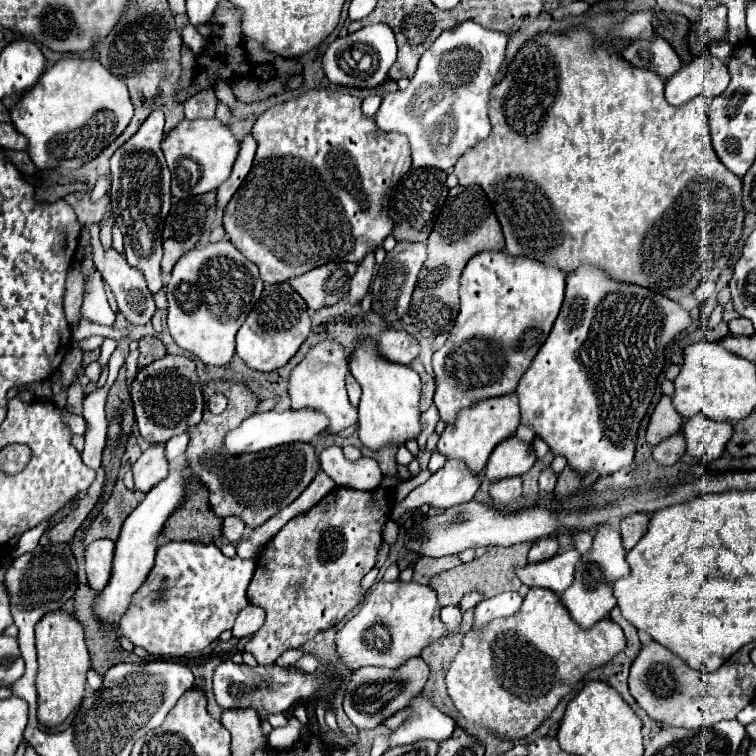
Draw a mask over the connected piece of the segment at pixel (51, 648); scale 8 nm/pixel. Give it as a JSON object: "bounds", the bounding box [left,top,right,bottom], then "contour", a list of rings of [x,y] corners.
{"bounds":[36,611,90,725],"contour":[[[50,611],[36,625],[36,649],[38,649],[38,719],[48,725],[60,725],[82,701],[86,693],[86,673],[90,669],[90,655],[84,643],[84,627],[80,621],[62,611]]]}

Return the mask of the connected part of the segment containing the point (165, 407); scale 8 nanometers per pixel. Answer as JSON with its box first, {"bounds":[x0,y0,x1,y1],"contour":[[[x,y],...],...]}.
{"bounds":[130,355,204,443],"contour":[[[166,355],[144,367],[132,381],[130,397],[138,429],[150,443],[166,443],[170,437],[188,431],[188,427],[200,423],[204,411],[202,385],[196,375],[196,365],[192,359],[182,355]]]}

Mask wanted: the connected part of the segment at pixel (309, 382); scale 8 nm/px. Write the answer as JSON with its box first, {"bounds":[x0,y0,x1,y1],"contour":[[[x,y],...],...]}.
{"bounds":[288,339,358,435],"contour":[[[324,339],[314,345],[306,357],[294,367],[288,377],[288,395],[292,401],[292,409],[318,409],[324,411],[330,419],[328,433],[336,435],[338,431],[358,423],[358,409],[350,405],[346,395],[346,375],[348,375],[348,359],[344,347],[338,341]]]}

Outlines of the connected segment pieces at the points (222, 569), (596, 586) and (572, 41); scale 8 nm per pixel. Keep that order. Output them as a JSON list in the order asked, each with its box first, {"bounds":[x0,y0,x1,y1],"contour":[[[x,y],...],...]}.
[{"bounds":[118,541,254,657],"contour":[[[170,541],[162,545],[156,553],[156,563],[142,583],[142,587],[132,597],[132,605],[118,623],[118,629],[134,645],[146,649],[150,655],[162,657],[184,657],[186,653],[202,651],[212,641],[220,637],[222,631],[232,629],[238,613],[248,605],[246,587],[252,579],[254,561],[226,557],[214,543],[194,543],[194,541]]]},{"bounds":[562,525,628,627],"contour":[[[600,525],[592,537],[592,547],[588,553],[580,555],[580,561],[576,563],[574,583],[562,593],[562,603],[568,607],[572,619],[580,627],[592,627],[600,619],[608,617],[612,607],[616,605],[616,597],[612,591],[612,585],[616,579],[628,575],[628,563],[626,563],[626,551],[622,547],[620,531],[610,525]]]},{"bounds":[454,27,744,301],"contour":[[[574,27],[566,33],[542,31],[530,37],[520,47],[516,57],[510,61],[504,79],[490,91],[492,101],[488,105],[488,117],[492,123],[492,131],[488,139],[468,149],[454,165],[454,175],[458,177],[460,185],[478,183],[492,201],[506,237],[506,251],[510,255],[526,255],[546,265],[556,265],[564,273],[574,271],[582,263],[596,263],[604,267],[614,279],[648,287],[656,293],[668,295],[674,301],[678,301],[682,295],[692,293],[702,277],[712,269],[716,259],[728,259],[732,255],[740,239],[744,219],[742,179],[732,175],[714,153],[708,127],[708,103],[696,97],[680,107],[672,107],[670,103],[666,103],[664,87],[665,82],[656,73],[626,63],[616,53],[612,43],[596,45],[594,35],[586,27]]]}]

